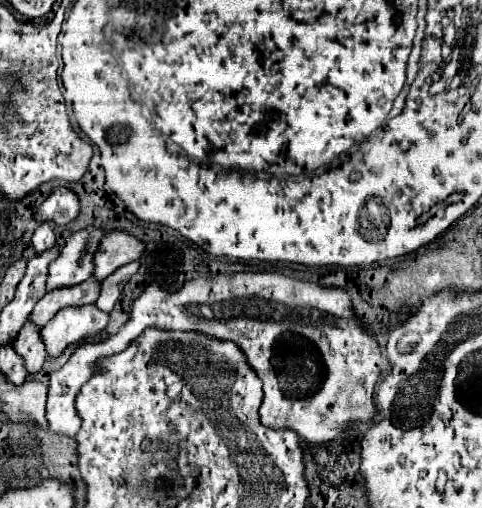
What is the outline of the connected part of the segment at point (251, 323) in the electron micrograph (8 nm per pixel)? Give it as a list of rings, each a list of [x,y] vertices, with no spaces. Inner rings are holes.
[[[233,272],[189,280],[175,292],[163,290],[159,284],[149,284],[135,298],[129,320],[119,328],[117,334],[101,342],[79,344],[69,358],[75,362],[65,362],[65,366],[53,372],[49,380],[47,422],[55,434],[75,436],[79,432],[81,420],[75,412],[75,396],[79,394],[79,388],[87,382],[87,378],[103,372],[103,368],[99,366],[103,358],[119,354],[127,344],[131,344],[131,340],[135,340],[141,332],[152,326],[163,330],[203,332],[207,336],[215,336],[217,340],[235,342],[247,356],[247,364],[263,382],[265,396],[259,408],[261,424],[277,430],[290,429],[309,448],[325,446],[331,440],[339,438],[343,430],[347,430],[353,422],[373,422],[377,416],[373,388],[385,370],[385,360],[377,340],[357,318],[349,292],[337,286],[321,286],[317,282],[297,280],[281,272]]]

